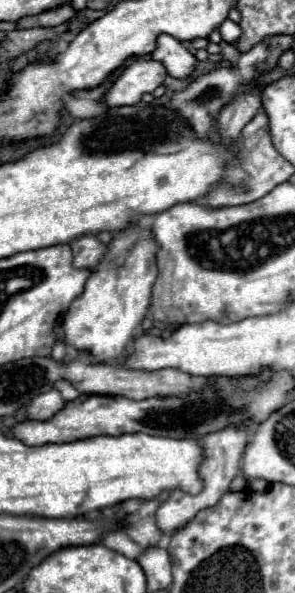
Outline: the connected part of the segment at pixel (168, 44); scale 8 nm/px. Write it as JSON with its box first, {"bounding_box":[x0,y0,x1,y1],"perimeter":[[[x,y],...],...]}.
{"bounding_box":[152,35,196,79],"perimeter":[[[160,35],[158,37],[158,47],[152,53],[154,61],[160,61],[170,77],[176,79],[186,79],[194,67],[196,67],[196,57],[172,35]]]}

